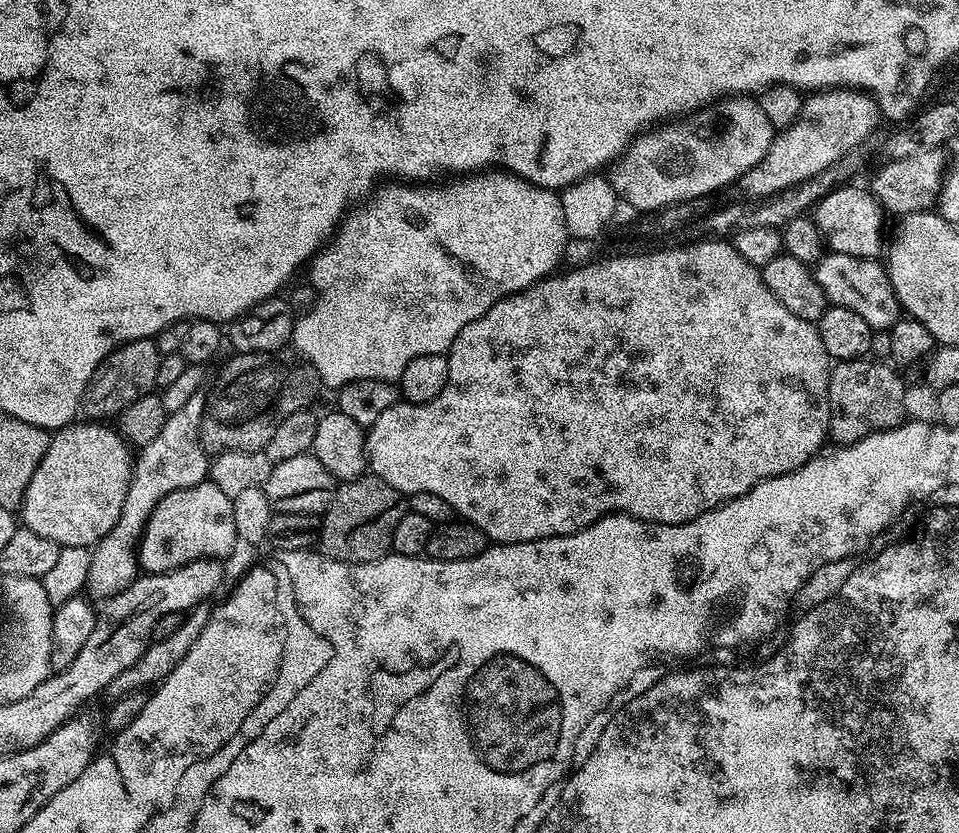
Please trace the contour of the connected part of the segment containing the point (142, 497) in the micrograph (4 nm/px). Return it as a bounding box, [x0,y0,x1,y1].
[87,392,210,598]

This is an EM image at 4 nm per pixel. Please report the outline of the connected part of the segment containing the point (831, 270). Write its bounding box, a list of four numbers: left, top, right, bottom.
[814,251,902,330]

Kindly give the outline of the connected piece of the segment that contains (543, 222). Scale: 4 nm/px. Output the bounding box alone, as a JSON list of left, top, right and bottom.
[292,170,570,390]

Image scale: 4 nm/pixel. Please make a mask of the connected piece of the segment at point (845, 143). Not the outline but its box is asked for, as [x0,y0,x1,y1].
[735,88,880,201]

